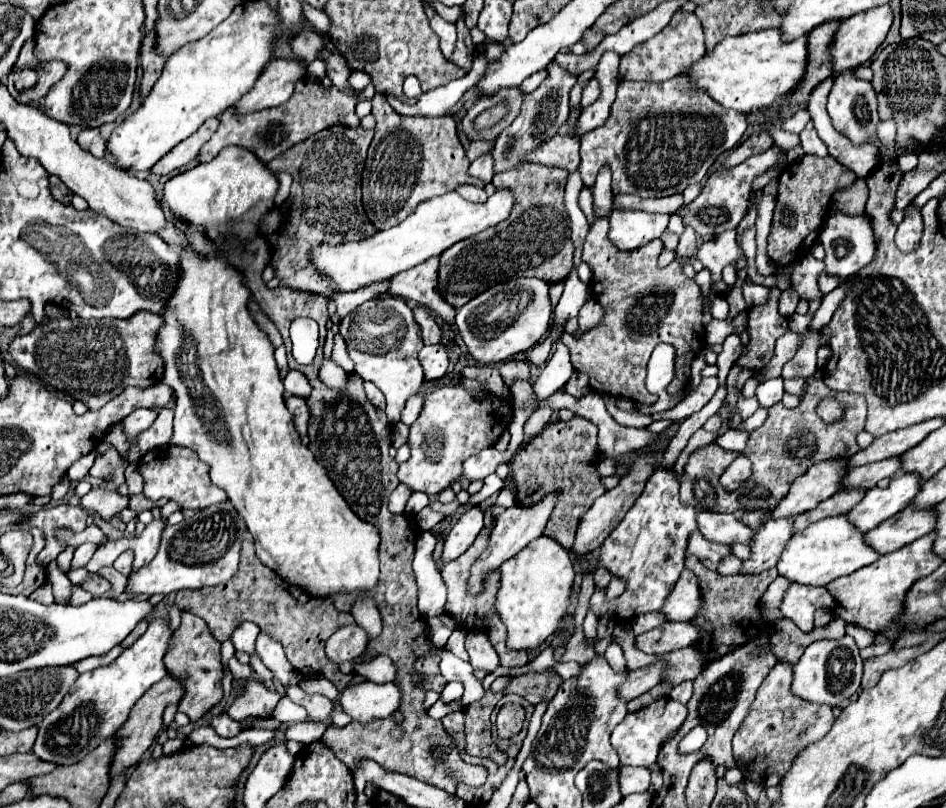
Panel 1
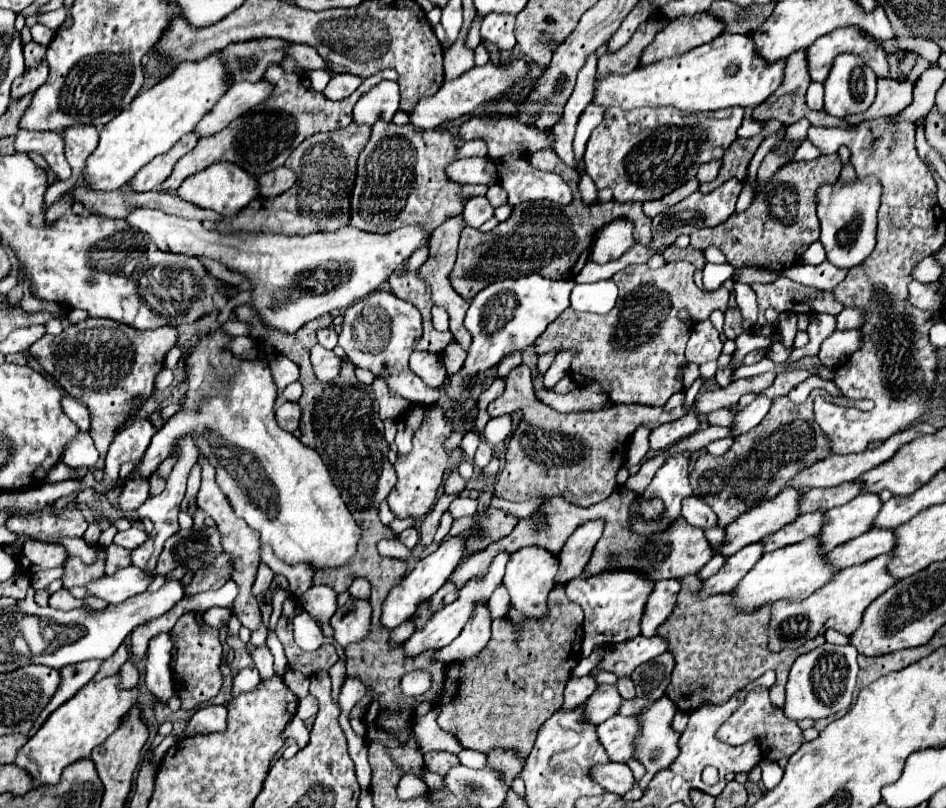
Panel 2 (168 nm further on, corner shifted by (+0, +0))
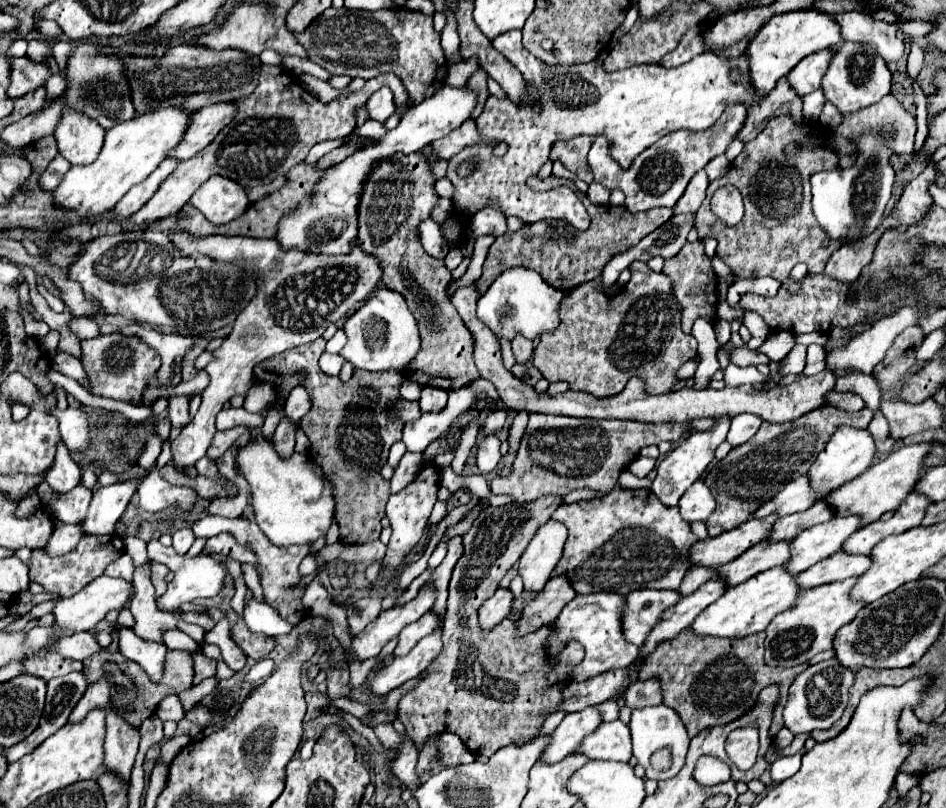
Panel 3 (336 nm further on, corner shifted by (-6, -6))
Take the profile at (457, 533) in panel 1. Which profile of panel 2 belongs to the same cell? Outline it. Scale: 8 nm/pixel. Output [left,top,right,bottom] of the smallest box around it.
[382,534,468,628]

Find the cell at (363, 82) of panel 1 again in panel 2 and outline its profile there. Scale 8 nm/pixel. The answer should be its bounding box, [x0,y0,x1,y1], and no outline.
[324,74,362,100]

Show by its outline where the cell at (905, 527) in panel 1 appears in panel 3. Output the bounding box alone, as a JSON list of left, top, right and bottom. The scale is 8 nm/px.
[796,552,872,590]

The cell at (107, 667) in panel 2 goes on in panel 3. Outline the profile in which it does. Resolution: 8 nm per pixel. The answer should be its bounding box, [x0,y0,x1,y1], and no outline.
[68,680,110,722]

